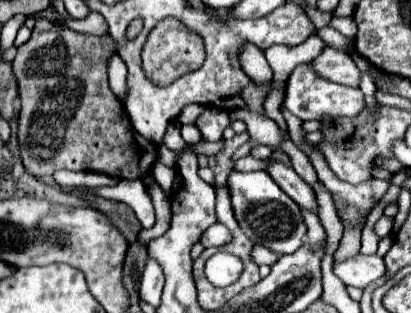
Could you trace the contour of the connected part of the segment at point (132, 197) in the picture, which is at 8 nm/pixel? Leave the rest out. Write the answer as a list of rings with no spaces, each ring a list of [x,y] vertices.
[[[121,180],[117,186],[99,186],[99,188],[83,188],[87,194],[97,194],[109,200],[121,200],[133,208],[143,228],[151,228],[155,224],[155,208],[141,180]]]

